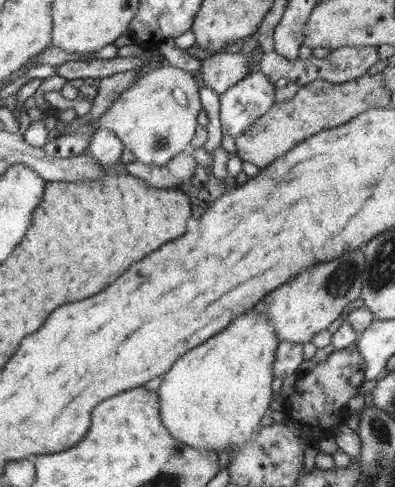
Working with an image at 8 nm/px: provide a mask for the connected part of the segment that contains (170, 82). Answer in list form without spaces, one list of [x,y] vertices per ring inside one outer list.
[[[169,64],[155,68],[141,76],[131,88],[123,91],[101,118],[92,120],[85,128],[70,135],[61,135],[43,143],[47,156],[76,157],[83,150],[89,152],[93,133],[108,128],[129,149],[137,161],[146,165],[166,165],[175,155],[182,153],[195,136],[197,115],[202,110],[199,86],[193,73]]]

